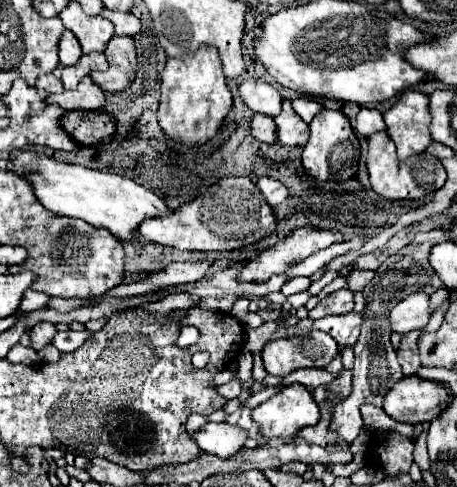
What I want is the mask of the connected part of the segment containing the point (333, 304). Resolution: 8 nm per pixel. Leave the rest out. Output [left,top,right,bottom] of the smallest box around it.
[309,290,355,318]

